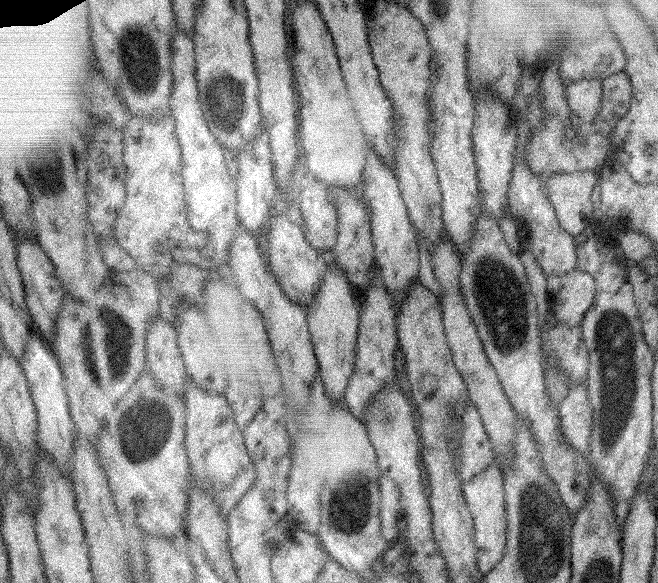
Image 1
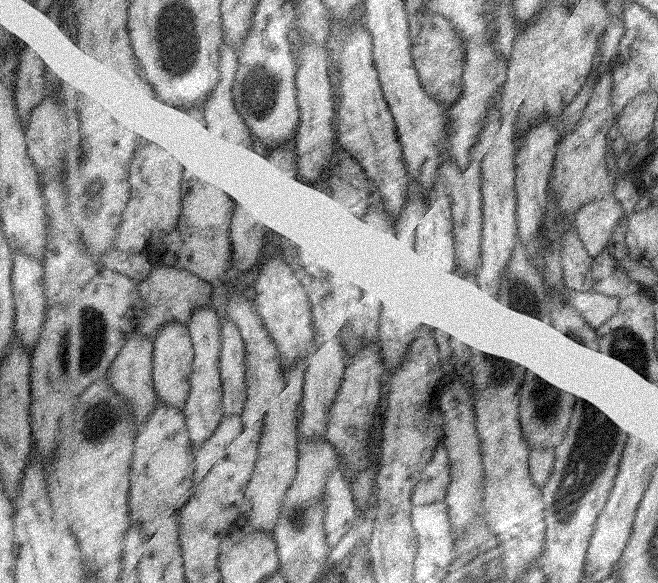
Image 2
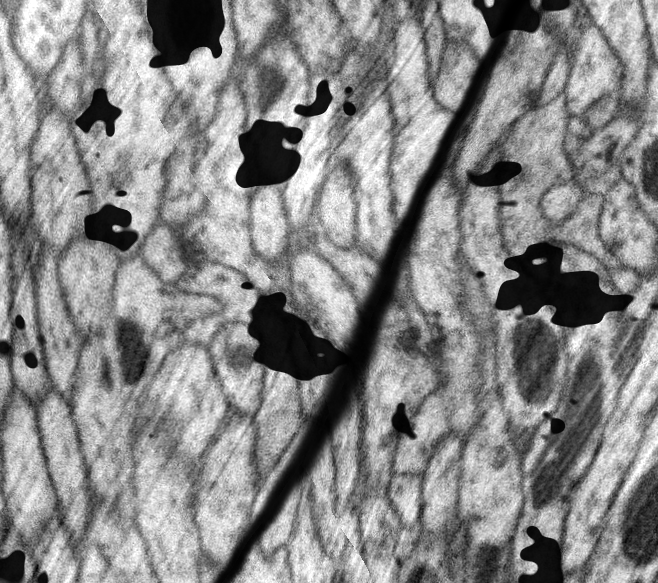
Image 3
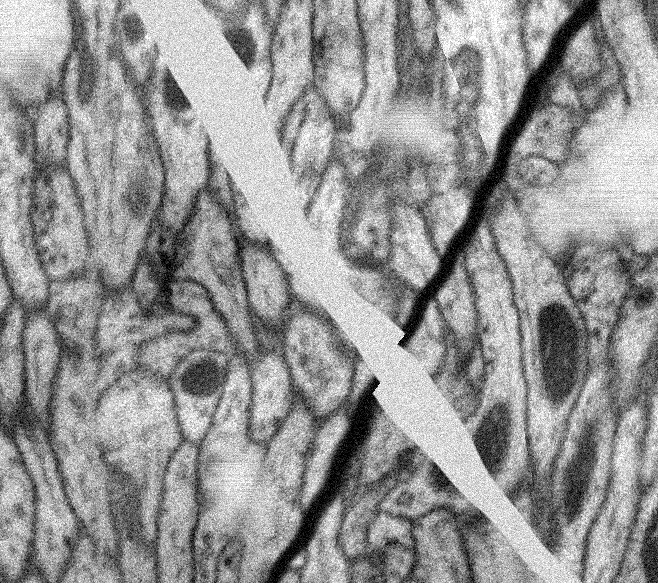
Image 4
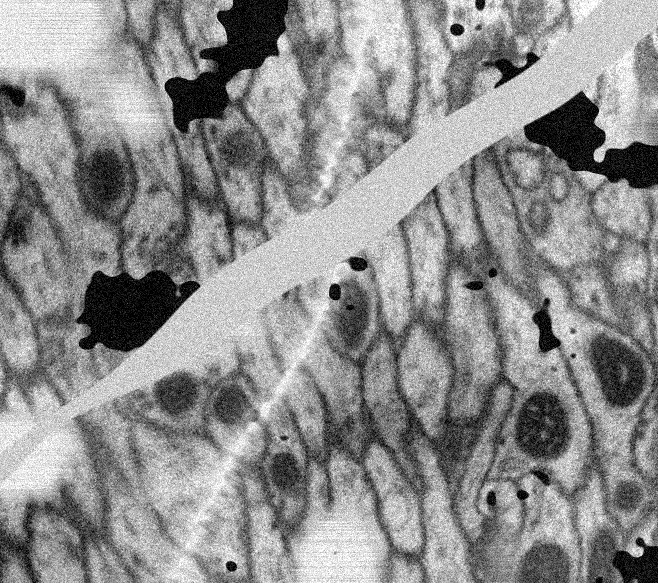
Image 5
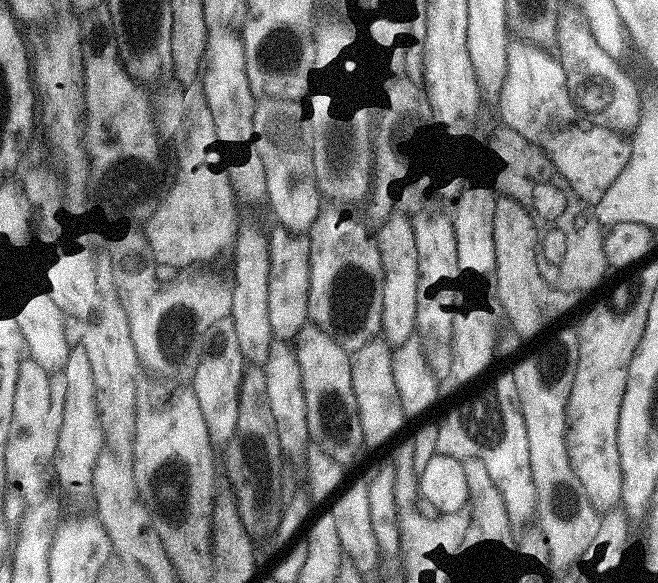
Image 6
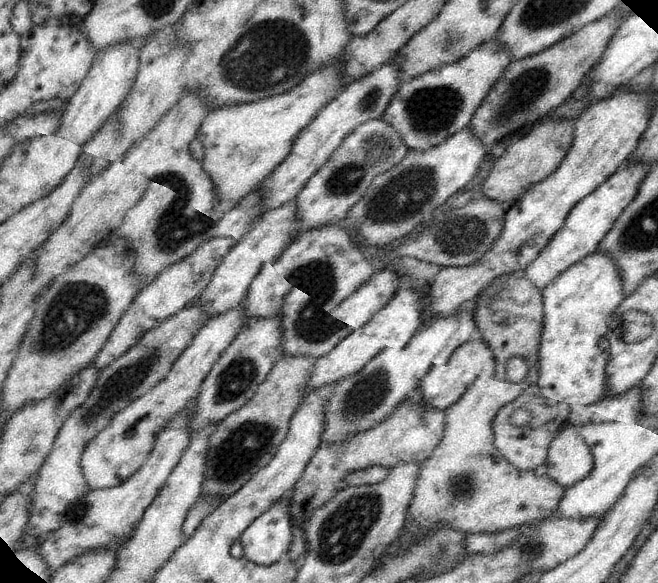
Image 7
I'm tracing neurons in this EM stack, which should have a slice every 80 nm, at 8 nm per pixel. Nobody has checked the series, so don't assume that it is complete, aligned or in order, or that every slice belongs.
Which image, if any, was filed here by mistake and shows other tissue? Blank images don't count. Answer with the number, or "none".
none

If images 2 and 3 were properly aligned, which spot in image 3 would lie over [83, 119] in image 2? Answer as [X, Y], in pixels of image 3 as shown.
[127, 91]

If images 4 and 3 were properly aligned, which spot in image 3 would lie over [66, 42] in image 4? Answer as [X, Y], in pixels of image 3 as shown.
[76, 23]

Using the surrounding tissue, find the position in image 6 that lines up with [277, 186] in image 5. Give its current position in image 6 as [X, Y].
[325, 181]

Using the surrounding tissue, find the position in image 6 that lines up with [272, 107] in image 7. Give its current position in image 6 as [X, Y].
[187, 190]

